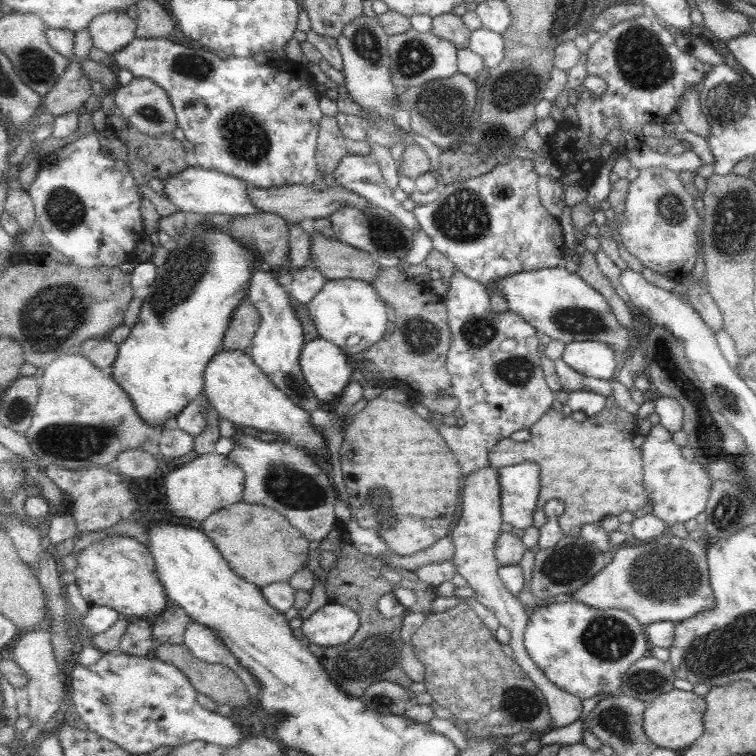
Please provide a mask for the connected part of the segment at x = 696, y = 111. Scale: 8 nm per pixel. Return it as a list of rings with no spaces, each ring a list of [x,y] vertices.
[[[687,85],[678,99],[675,110],[689,132],[707,138],[709,124],[707,124],[703,112],[701,112],[697,89],[698,86],[696,85]]]

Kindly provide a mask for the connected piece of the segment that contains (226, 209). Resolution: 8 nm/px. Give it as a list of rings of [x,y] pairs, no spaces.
[[[196,163],[178,176],[167,178],[162,184],[163,194],[178,206],[179,211],[194,212],[202,216],[205,214],[250,215],[264,211],[251,201],[250,184],[247,181],[223,172],[202,168]]]

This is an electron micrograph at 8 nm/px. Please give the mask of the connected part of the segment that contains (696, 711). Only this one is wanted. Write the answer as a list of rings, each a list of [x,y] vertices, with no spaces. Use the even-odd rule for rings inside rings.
[[[669,690],[665,694],[655,696],[644,704],[641,726],[645,736],[654,745],[680,751],[693,744],[703,732],[703,710],[705,701],[692,691]]]

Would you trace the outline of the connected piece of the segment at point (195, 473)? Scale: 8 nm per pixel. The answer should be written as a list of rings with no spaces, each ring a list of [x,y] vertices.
[[[207,453],[185,463],[182,467],[173,468],[167,474],[165,493],[167,508],[179,518],[191,518],[202,522],[219,510],[242,502],[246,491],[247,473],[239,464],[227,455]]]

